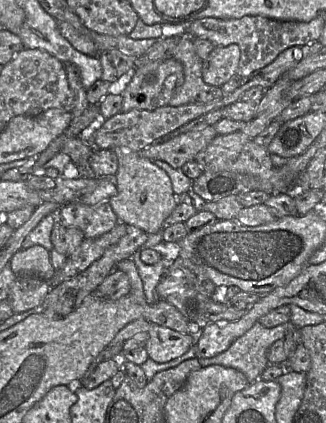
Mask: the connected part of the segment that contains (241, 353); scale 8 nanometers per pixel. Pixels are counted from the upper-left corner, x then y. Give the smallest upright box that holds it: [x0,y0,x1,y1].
[198,321,296,382]

